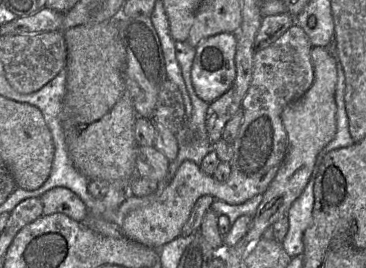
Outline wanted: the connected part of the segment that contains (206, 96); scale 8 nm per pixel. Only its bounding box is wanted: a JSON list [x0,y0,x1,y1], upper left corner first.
[191,33,236,104]

